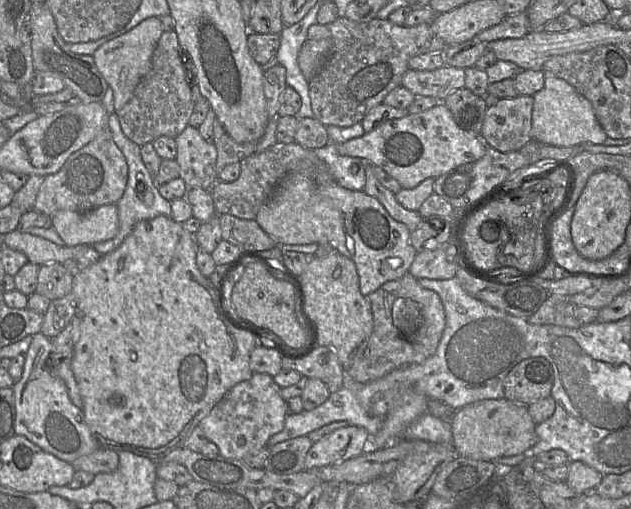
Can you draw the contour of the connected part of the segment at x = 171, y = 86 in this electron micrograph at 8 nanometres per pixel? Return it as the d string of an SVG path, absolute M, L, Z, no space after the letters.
M175 31L163 32L154 50L148 73L142 78L129 102L116 113L125 136L139 146L161 136L175 139L189 124L195 102L181 62L182 49Z

